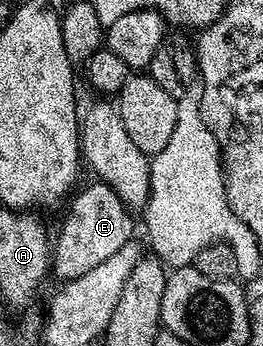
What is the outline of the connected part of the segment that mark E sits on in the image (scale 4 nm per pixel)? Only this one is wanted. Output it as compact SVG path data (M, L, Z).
M99 180L92 182L91 186L84 187L82 191L79 189L69 199L70 207L66 210L62 231L59 232L58 238L56 234L56 241L52 246L52 274L53 277L58 277L58 280L84 276L84 272L96 268L96 264L102 263L103 260L109 260L135 237L134 222L130 219L131 211L120 196L108 183Z

